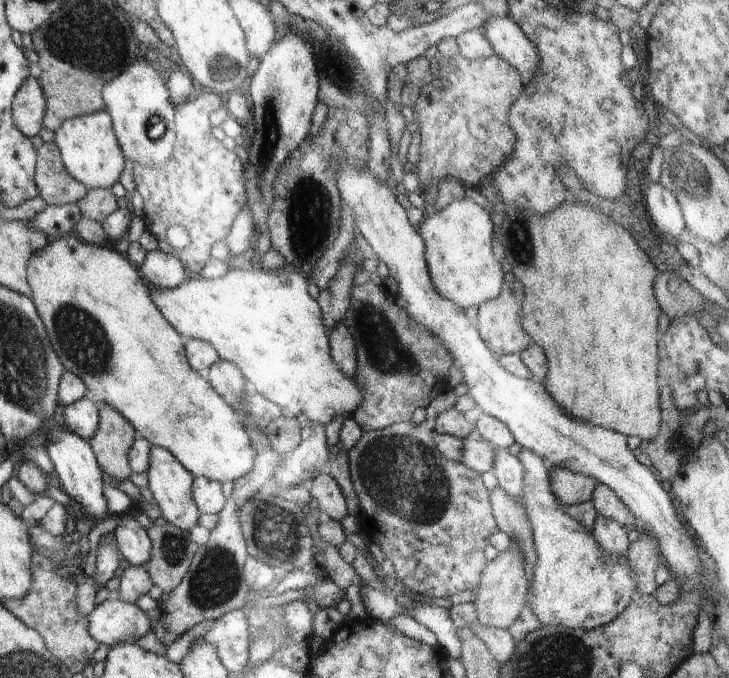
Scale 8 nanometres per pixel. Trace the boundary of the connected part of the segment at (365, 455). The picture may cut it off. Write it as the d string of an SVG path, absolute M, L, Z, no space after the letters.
M452 388L446 389L432 399L430 414L420 424L404 421L380 430L363 432L354 448L347 451L354 492L363 516L370 522L362 533L366 542L380 544L386 558L394 565L397 582L403 584L407 592L427 598L450 598L464 590L476 591L488 562L484 557L484 548L490 544L489 536L499 530L481 475L462 463L446 458L436 446L434 420L442 408L454 409L456 398Z

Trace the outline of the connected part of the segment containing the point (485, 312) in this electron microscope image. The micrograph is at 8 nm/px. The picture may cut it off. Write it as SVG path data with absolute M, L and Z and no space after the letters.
M504 282L502 292L494 298L488 300L478 307L476 327L481 339L494 355L502 356L502 354L519 353L530 344L530 336L522 330L520 322L520 308L522 308L522 298L524 298L524 290L520 282Z

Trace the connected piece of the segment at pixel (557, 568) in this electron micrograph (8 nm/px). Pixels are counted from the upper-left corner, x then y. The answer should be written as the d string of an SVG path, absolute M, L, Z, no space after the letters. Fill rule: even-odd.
M523 447L517 459L526 468L525 511L532 527L533 541L537 552L534 576L532 576L532 582L528 586L526 594L529 607L538 616L542 627L562 625L573 629L595 629L612 622L637 597L636 574L629 565L622 561L609 564L602 559L594 535L588 532L582 523L574 520L565 511L565 506L552 494L549 466L539 456Z

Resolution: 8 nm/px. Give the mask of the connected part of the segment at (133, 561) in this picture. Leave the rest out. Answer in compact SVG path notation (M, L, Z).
M121 516L114 534L114 542L125 562L131 566L146 566L152 548L151 540L136 518Z

